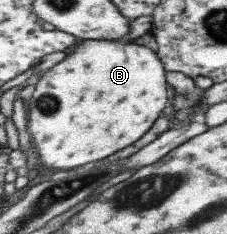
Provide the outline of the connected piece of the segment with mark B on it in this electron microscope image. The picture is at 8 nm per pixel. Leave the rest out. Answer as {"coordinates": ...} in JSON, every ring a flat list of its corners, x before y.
{"coordinates":[[88,39,79,41,65,59,52,66,39,78,27,102,27,133,39,159,53,172,63,172,102,161,124,147,134,145,155,126,169,105,166,71,160,55,127,39]]}

